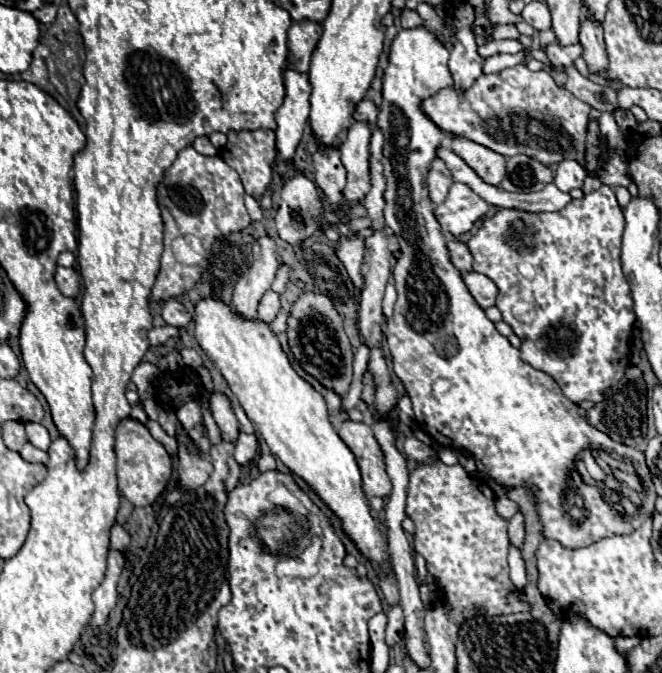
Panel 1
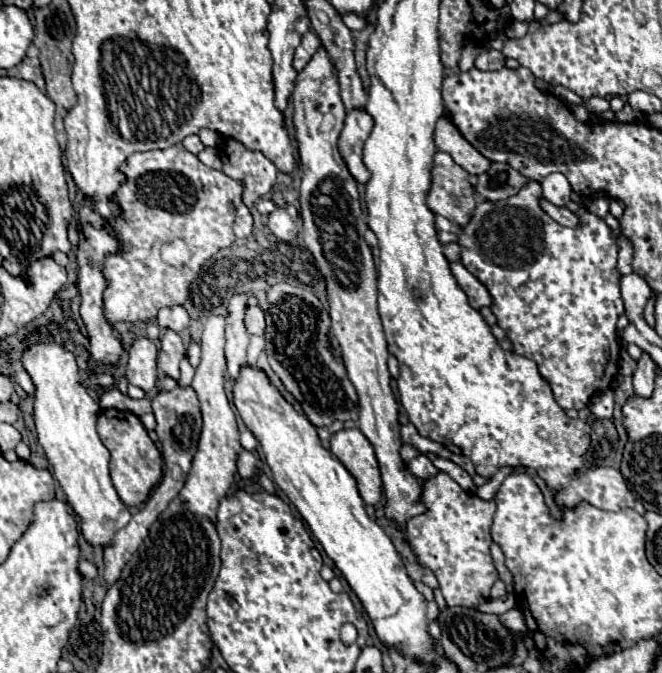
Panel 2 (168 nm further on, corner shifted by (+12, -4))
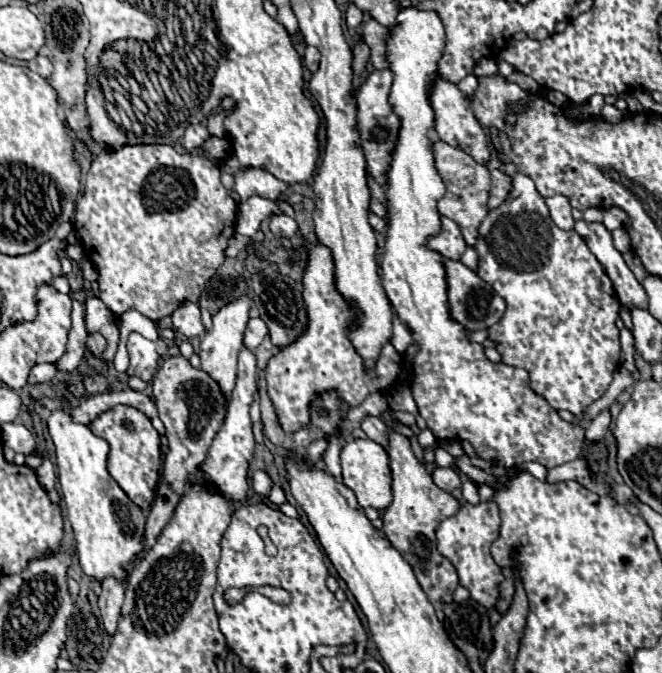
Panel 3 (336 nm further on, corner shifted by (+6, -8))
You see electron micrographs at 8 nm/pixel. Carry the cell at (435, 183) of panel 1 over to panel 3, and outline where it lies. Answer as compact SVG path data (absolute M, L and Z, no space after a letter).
M442 140L432 142L432 152L434 152L434 164L436 170L446 186L446 194L438 200L438 212L450 220L454 220L468 246L476 246L478 240L478 226L488 214L488 190L490 190L490 170L488 164L476 162L472 156L468 156L464 150L454 148Z

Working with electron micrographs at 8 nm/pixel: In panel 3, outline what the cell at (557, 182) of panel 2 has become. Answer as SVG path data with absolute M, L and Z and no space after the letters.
M560 194L552 196L552 198L546 198L546 206L550 210L550 218L554 220L554 224L558 228L562 228L562 230L572 230L574 228L572 206L570 206L568 198L562 198Z

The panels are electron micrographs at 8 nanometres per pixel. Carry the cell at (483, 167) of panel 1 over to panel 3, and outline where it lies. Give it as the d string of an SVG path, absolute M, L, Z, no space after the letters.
M436 78L430 84L430 104L434 108L436 132L440 134L440 140L444 140L450 146L460 146L472 158L478 158L478 162L488 162L490 150L488 150L488 144L486 144L486 134L484 134L480 122L474 118L470 102L458 90L458 86L452 84L452 82L448 82L448 80L444 80L444 78Z

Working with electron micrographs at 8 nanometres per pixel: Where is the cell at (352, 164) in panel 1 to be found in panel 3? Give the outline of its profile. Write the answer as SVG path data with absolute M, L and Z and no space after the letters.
M384 68L384 70L374 70L366 82L362 84L362 90L358 92L358 126L360 126L360 142L362 142L362 150L364 150L364 158L366 158L366 168L374 178L380 178L382 174L386 174L396 142L398 142L398 132L400 132L400 116L392 110L390 102L388 102L388 94L390 94L390 86L392 86L392 70Z

